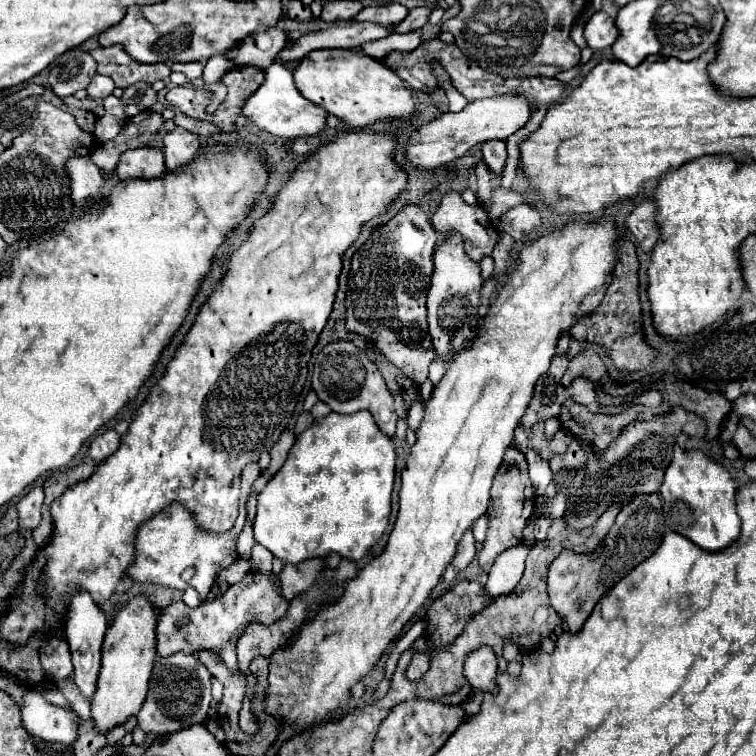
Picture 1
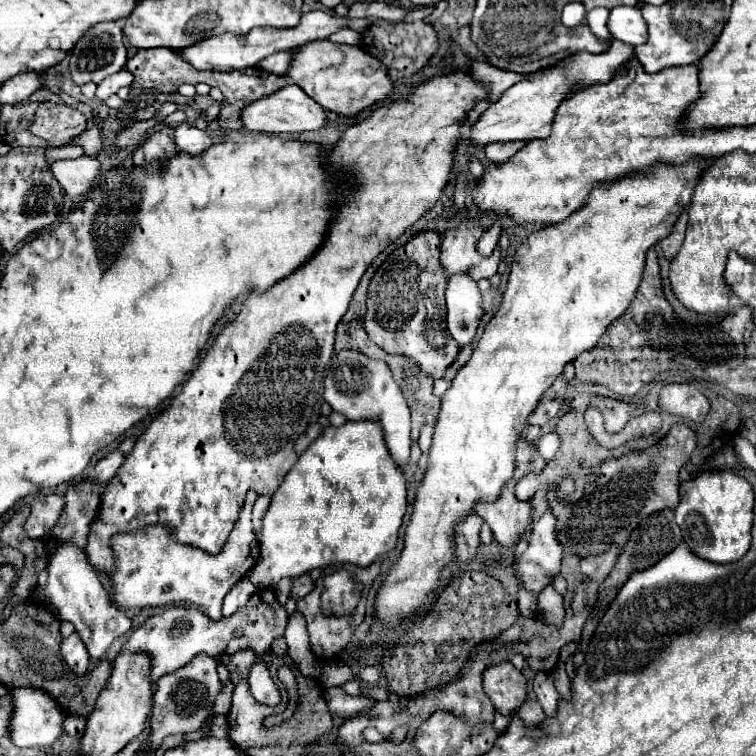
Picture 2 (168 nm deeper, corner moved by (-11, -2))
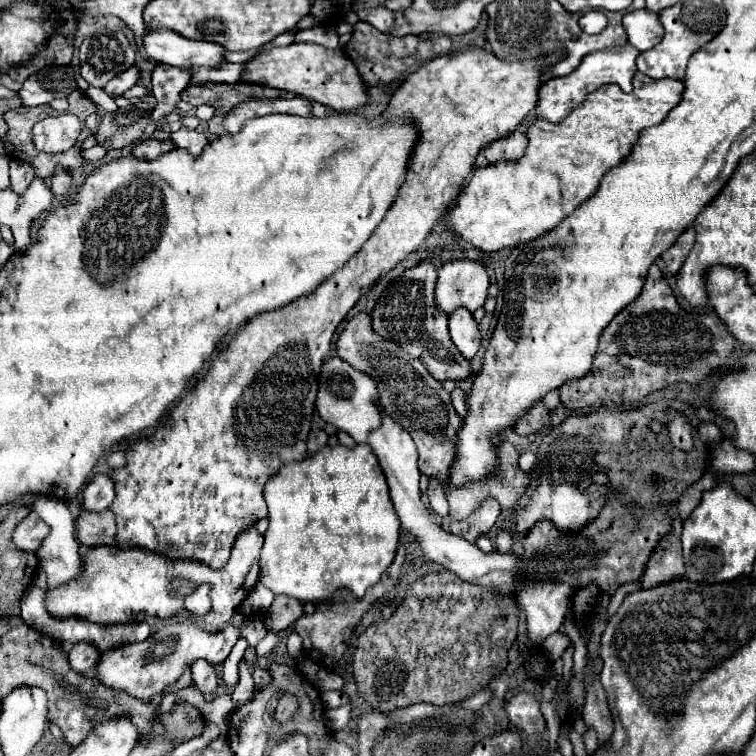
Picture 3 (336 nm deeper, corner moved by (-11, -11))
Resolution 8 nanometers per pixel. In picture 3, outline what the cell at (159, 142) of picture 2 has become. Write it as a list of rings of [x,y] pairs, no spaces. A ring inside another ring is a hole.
[[[147,139],[147,141],[139,143],[139,145],[135,145],[131,153],[133,153],[133,157],[137,157],[137,159],[145,159],[145,161],[151,161],[151,159],[157,159],[159,155],[163,155],[163,153],[171,151],[171,149],[175,149],[175,145],[171,143],[171,139],[167,139],[167,141]]]

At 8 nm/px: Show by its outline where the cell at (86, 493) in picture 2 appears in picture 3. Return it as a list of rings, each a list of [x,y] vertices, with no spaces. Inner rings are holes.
[[[81,511],[77,517],[77,539],[87,545],[115,545],[115,517],[111,511]]]

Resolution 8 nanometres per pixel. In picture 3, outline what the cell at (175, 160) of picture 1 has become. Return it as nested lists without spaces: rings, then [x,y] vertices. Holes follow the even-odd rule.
[[[181,127],[179,131],[171,133],[171,139],[175,143],[175,147],[181,147],[181,149],[187,149],[193,157],[199,157],[205,149],[205,145],[209,143],[207,135],[203,133],[197,133],[193,129],[187,129],[187,127]]]

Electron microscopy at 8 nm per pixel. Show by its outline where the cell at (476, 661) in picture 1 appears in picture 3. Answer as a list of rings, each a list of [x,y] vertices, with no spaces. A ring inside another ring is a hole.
[[[517,693],[511,701],[505,703],[505,713],[515,727],[527,733],[543,733],[545,729],[545,719],[539,711],[539,701],[531,693]]]

